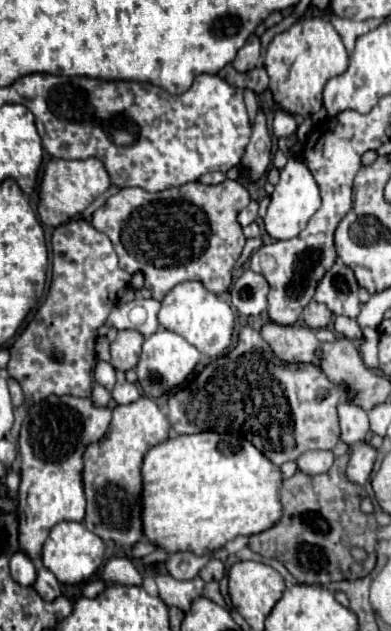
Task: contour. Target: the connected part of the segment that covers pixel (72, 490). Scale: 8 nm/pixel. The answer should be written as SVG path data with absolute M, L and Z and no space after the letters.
M48 397L32 407L28 407L28 417L22 423L18 451L22 459L20 473L20 489L18 489L18 507L20 507L20 547L28 557L38 557L42 551L42 543L48 537L48 531L60 523L60 519L80 519L84 521L86 513L86 495L82 481L84 467L84 451L88 445L102 439L112 419L110 407L98 407L92 399L78 397Z

